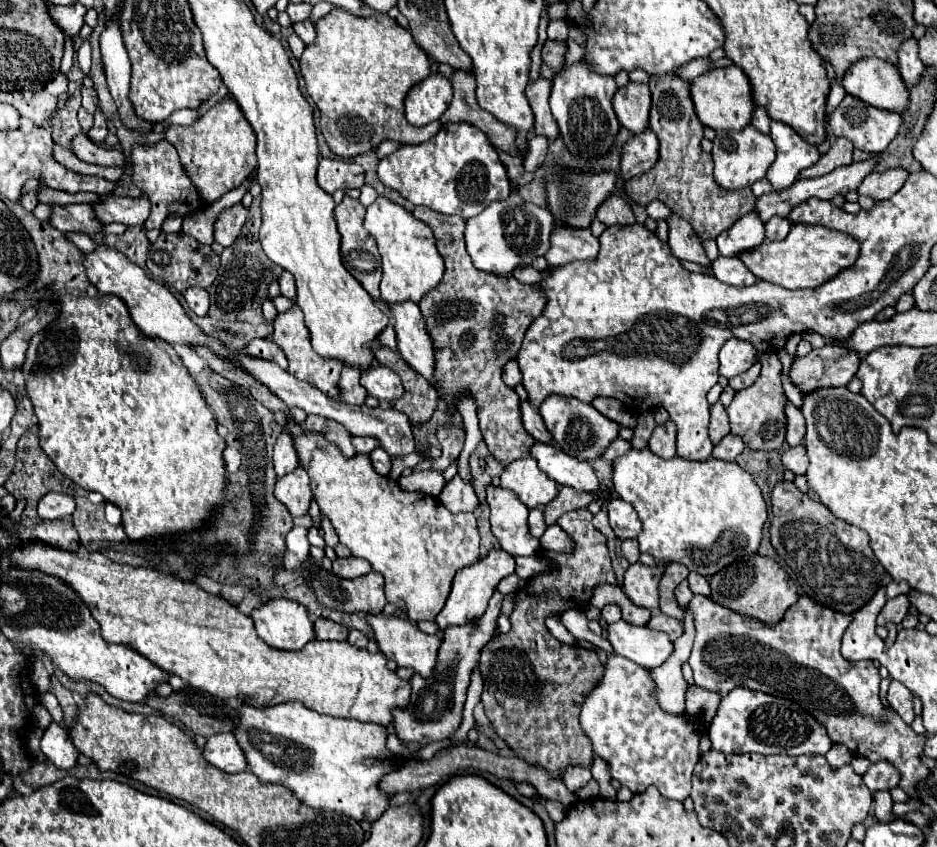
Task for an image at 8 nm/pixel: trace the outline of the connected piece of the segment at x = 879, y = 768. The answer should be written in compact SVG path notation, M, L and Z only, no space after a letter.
M873 763L869 767L869 771L863 775L863 781L865 785L875 793L879 789L893 789L899 785L899 779L901 779L901 773L889 765L889 763Z

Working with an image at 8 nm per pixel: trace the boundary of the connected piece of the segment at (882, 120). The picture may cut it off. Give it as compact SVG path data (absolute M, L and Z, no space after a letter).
M847 93L845 99L837 105L837 109L829 115L829 127L835 137L847 137L849 141L853 141L853 145L857 149L863 149L867 153L881 153L895 139L895 135L901 127L901 115L895 111L877 109Z

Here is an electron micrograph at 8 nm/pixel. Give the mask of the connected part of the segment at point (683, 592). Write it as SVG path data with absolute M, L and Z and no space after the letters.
M687 581L679 583L679 587L675 589L675 599L677 599L677 603L679 603L679 607L681 607L681 609L685 609L685 607L687 607L687 603L689 603L689 599L693 599L693 593L691 593L691 589L689 589L689 583L687 583Z

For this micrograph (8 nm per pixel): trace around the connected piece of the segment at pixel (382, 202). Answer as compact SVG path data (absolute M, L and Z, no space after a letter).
M379 195L373 205L367 207L365 229L375 237L381 263L383 263L383 281L381 281L381 299L385 303L401 301L419 301L425 293L437 287L443 277L443 257L435 247L435 237L429 225L415 219L401 205Z

